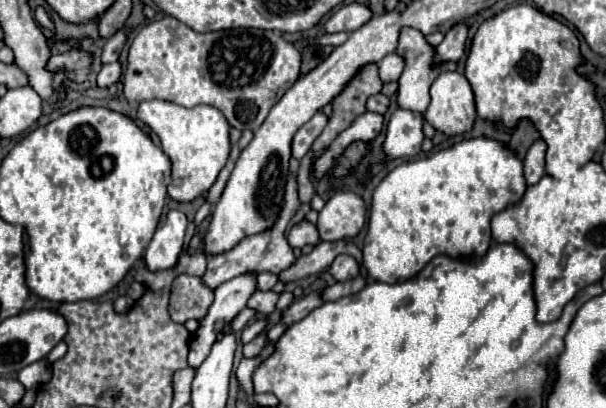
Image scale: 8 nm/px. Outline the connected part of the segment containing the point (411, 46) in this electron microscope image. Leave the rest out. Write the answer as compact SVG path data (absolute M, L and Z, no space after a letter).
M403 28L401 30L397 54L405 60L405 68L403 68L403 74L399 78L397 106L423 114L427 110L427 106L429 106L429 86L433 84L437 74L449 72L449 70L457 70L457 62L441 62L441 66L433 66L433 54L437 54L435 46L431 46L425 40L425 36L419 30L415 30L415 28Z

